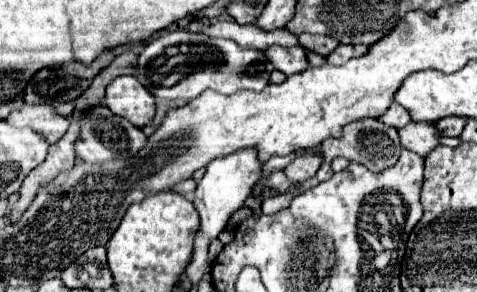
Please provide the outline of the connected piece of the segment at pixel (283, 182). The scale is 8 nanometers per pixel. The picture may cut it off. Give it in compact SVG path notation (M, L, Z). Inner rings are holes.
M275 171L269 179L267 179L267 185L265 187L271 187L271 189L277 189L279 193L285 193L287 189L293 187L293 181L289 181L283 171Z

